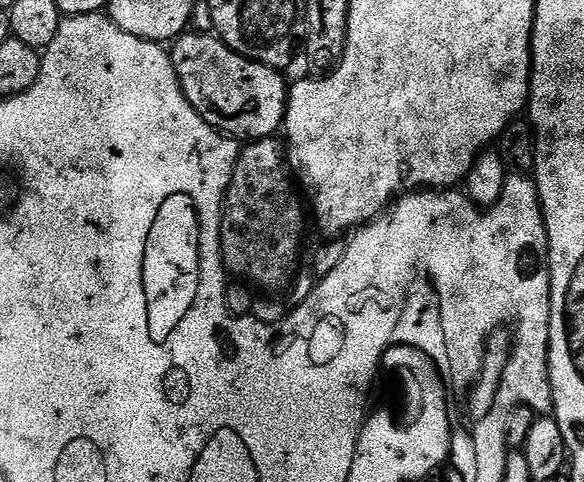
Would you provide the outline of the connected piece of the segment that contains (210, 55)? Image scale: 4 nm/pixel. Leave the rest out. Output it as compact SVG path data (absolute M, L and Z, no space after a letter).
M191 30L183 36L176 37L170 44L172 65L178 74L180 88L186 94L190 106L212 128L217 128L225 136L231 136L240 142L266 140L275 137L281 131L284 122L284 110L288 105L289 85L279 71L257 60L246 58L238 54L226 42L215 34L207 32L193 32Z

